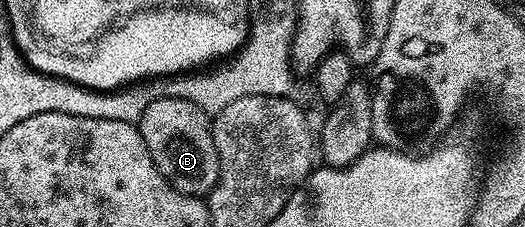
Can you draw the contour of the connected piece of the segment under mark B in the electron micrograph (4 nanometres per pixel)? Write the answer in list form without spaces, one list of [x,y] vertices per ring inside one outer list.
[[[166,93],[142,113],[138,124],[144,144],[154,157],[154,165],[174,189],[187,195],[207,197],[219,179],[219,155],[212,136],[209,112],[203,111],[196,100],[183,99],[175,93]]]

